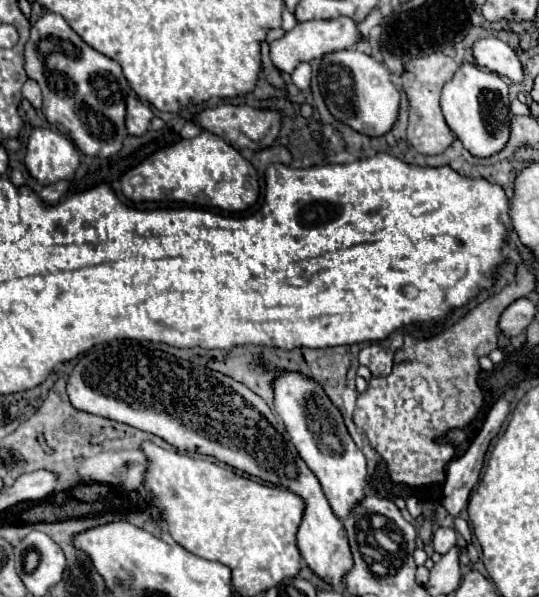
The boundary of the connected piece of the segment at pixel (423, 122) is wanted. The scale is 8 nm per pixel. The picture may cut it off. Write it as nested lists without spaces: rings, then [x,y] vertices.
[[[440,52],[428,54],[424,58],[416,58],[404,66],[402,88],[410,100],[410,124],[408,124],[408,142],[424,156],[434,156],[446,152],[446,148],[454,142],[454,134],[448,128],[442,110],[440,110],[440,90],[444,82],[452,78],[458,70],[458,64]]]

